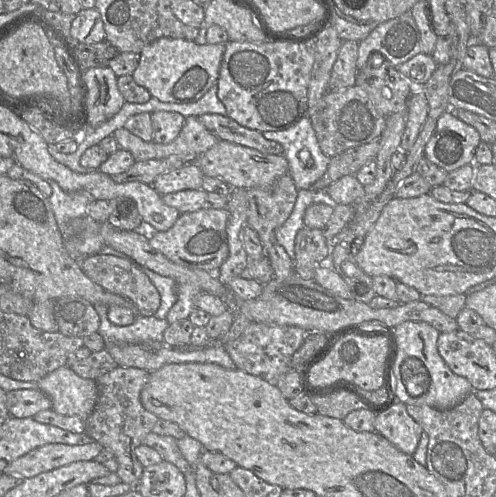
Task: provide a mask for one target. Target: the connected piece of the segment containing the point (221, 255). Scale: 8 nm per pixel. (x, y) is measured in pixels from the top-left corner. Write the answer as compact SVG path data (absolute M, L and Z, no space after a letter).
M201 208L194 212L182 213L170 229L150 233L149 244L176 264L190 269L216 272L229 254L227 221L228 211L225 208Z

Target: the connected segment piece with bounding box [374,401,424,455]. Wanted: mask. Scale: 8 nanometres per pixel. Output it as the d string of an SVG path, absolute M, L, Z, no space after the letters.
M401 401L376 415L374 430L408 455L415 453L424 431L421 425L408 414L406 404Z

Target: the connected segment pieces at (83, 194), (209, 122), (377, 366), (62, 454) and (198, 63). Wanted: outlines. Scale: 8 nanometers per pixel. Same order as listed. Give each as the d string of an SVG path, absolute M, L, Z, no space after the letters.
M47 180L52 188L49 202L54 213L58 228L62 233L71 219L87 215L88 206L95 199L88 191L64 191L54 180Z
M206 113L198 116L198 119L220 140L253 148L265 154L283 154L283 147L278 142L266 139L261 132L240 125L227 115Z
M348 335L310 371L313 385L326 385L339 379L349 379L365 389L377 389L384 384L387 364L392 356L392 345L384 337Z
M93 440L82 445L45 444L8 463L3 473L18 479L31 478L76 461L94 460L102 449Z
M162 37L142 49L139 64L131 76L162 102L196 102L217 83L224 52L225 43L200 45L194 40Z

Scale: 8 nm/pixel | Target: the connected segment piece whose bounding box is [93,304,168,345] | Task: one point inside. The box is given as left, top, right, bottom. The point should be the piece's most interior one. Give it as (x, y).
(145, 329)

